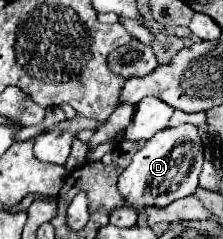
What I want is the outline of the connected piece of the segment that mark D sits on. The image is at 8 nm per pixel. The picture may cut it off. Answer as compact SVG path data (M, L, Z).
M182 124L176 128L164 128L156 132L142 150L138 150L130 166L118 178L118 192L130 202L130 206L168 206L178 198L186 198L196 192L204 156L192 154L200 142L200 132L194 124Z

